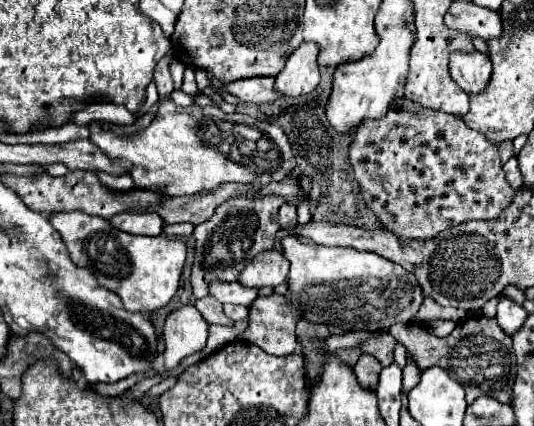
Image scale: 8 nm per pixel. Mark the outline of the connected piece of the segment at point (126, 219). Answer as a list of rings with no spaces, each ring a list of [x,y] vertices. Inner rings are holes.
[[[119,213],[111,217],[111,225],[135,235],[161,235],[163,219],[157,213]]]

